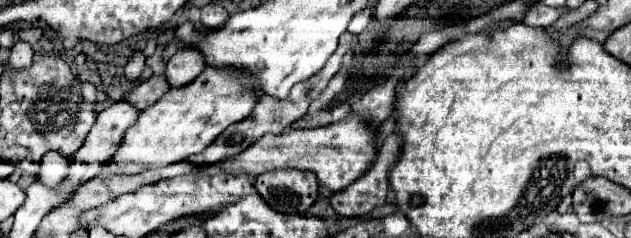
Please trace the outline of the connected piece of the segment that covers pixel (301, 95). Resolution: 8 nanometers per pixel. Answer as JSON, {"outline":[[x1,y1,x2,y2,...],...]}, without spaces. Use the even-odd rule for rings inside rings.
{"outline":[[346,31,346,33,340,37,338,49,336,49,336,53,332,55,332,59,330,59,330,63,328,63,328,65,332,65,332,67,322,69,322,73,314,75,312,79,308,79,308,81,304,81,304,83,296,83,286,99,274,99,274,97,268,97,268,95,266,95,266,97,254,107,254,113,252,113,248,119,244,119,244,121,240,121,240,123,236,123,236,125,230,125,206,151,202,151,200,155,190,157,188,161,200,163,200,165,202,165,202,163,218,163,218,161,222,161,222,159,226,159,226,157,234,157,234,155,242,153,248,145,252,145,254,141,258,141,258,139,260,139,262,135,266,135,266,133,274,133,274,135,282,133,288,125,292,125,294,121,298,121,300,117,306,115,308,105,312,103,314,95,320,95,320,91,322,91,322,89,326,87,326,83,330,81,330,77,340,69,340,61,344,61,344,55,346,55,348,51,352,51,352,45,354,45,354,43,356,43,356,35,352,35,352,33],[336,61,338,61,338,69,334,69]]}

